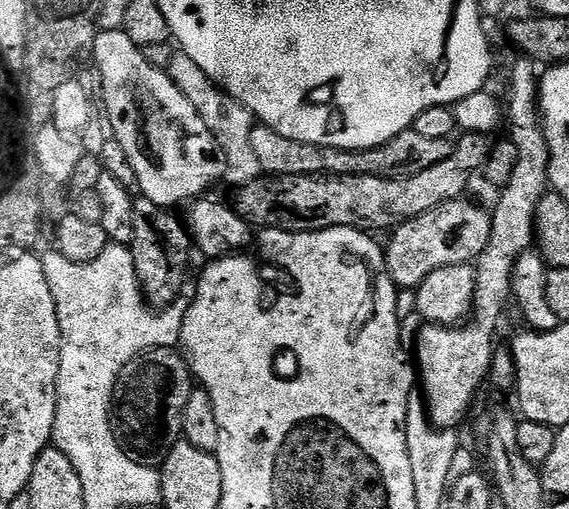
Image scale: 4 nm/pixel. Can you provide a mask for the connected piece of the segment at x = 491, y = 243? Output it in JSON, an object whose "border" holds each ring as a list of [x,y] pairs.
{"border":[[[522,57],[519,58],[519,63],[515,65],[510,71],[510,100],[505,100],[504,103],[504,115],[508,120],[508,127],[510,123],[510,135],[508,135],[509,142],[516,145],[516,169],[512,169],[512,177],[506,182],[506,186],[501,188],[500,194],[502,195],[498,199],[498,204],[492,207],[492,214],[490,217],[490,236],[488,237],[488,243],[484,245],[484,251],[480,253],[480,257],[476,261],[474,272],[476,273],[476,287],[474,289],[474,306],[472,308],[472,320],[474,323],[467,322],[465,325],[426,325],[423,326],[420,332],[418,332],[416,340],[416,350],[418,349],[418,371],[422,374],[422,391],[426,394],[424,396],[425,412],[429,416],[430,422],[436,428],[454,429],[457,428],[457,423],[461,421],[466,415],[466,410],[474,403],[474,394],[478,391],[478,386],[482,381],[490,374],[490,362],[494,358],[496,343],[494,343],[494,330],[498,327],[498,318],[502,315],[502,310],[506,307],[506,302],[511,302],[512,296],[510,294],[510,277],[514,272],[514,265],[521,255],[526,251],[531,250],[532,238],[534,235],[534,214],[536,209],[540,205],[540,201],[548,193],[550,187],[550,150],[548,149],[548,141],[546,135],[542,132],[542,125],[538,118],[538,81],[540,78],[539,72],[534,72],[535,64],[531,60]]]}

